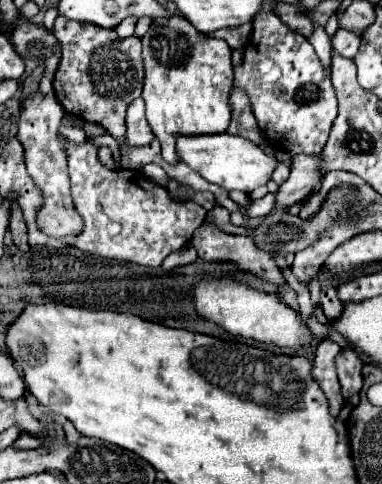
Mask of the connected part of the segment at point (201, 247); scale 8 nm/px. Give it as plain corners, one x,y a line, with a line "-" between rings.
203,224
195,230
195,236
191,238
191,244
195,246
197,254
201,260
205,262
233,262
237,264
243,272
251,272
253,276
257,276
259,280
265,280
265,282
271,282
275,286
283,286
287,280
281,272
281,268
277,266
275,258
269,254
269,252
263,252
259,248
255,248
251,244
251,238
249,236
229,236
225,232
221,232
215,224

